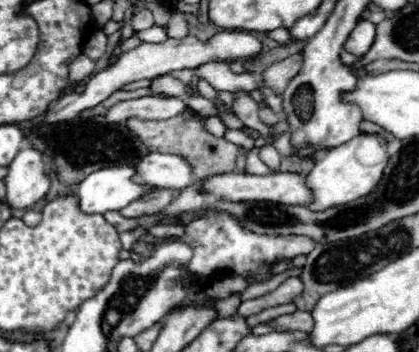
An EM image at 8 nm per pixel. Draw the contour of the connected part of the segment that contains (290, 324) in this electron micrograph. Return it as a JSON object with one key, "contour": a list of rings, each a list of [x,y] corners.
{"contour":[[[296,310],[294,314],[286,314],[286,316],[280,316],[272,322],[268,322],[274,330],[278,332],[286,332],[286,330],[304,330],[304,332],[312,332],[312,314],[310,312],[300,312]]]}

